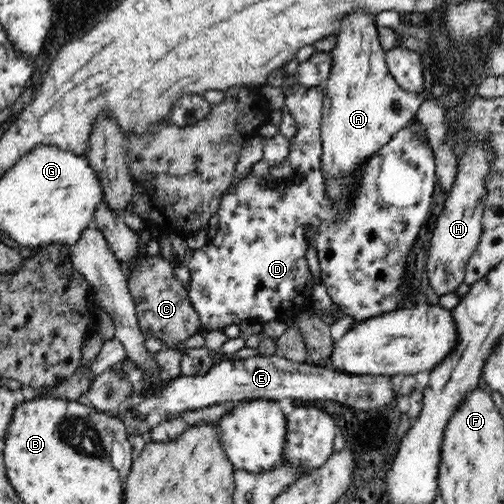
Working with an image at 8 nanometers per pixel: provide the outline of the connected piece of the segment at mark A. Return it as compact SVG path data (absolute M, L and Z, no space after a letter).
M361 10L346 16L336 32L337 45L332 50L332 73L322 85L324 94L323 112L320 127L322 140L322 154L320 155L320 172L325 190L325 198L331 202L334 211L340 219L346 219L353 210L354 194L360 190L362 172L384 146L387 146L399 130L402 130L416 117L417 110L422 103L422 94L408 94L390 76L385 61L385 52L378 44L377 26L372 24L374 14L365 14Z

